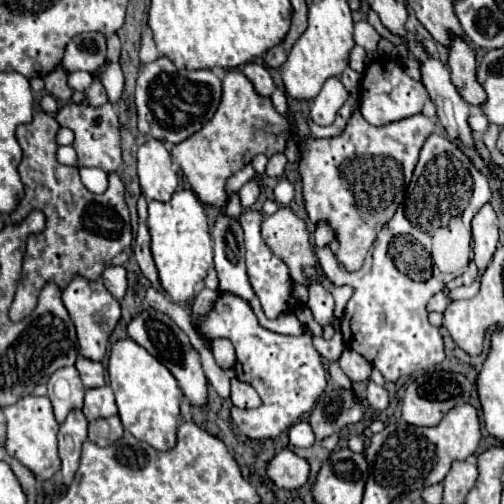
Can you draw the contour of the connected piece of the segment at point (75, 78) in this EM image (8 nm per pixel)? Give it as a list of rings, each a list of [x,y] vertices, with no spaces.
[[[71,72],[67,76],[67,84],[71,90],[79,90],[79,92],[85,92],[91,84],[91,74],[85,74],[85,72]]]

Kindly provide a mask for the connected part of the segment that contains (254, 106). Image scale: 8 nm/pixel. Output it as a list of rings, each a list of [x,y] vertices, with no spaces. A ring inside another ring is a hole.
[[[229,70],[223,78],[223,98],[215,116],[197,134],[189,136],[185,142],[175,144],[171,156],[185,172],[193,192],[199,196],[201,202],[223,206],[227,202],[227,194],[223,190],[225,180],[241,170],[245,164],[249,164],[249,160],[259,152],[285,152],[289,136],[289,116],[279,114],[269,96],[257,94],[253,84],[239,70]]]

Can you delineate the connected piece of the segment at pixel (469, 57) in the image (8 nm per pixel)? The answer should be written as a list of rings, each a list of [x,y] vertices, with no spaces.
[[[453,36],[449,48],[449,70],[461,98],[473,106],[481,106],[481,102],[485,102],[485,90],[475,76],[475,50],[457,36]]]

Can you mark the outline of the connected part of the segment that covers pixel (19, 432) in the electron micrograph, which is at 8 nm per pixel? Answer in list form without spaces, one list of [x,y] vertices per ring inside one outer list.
[[[25,396],[17,404],[3,408],[7,418],[7,452],[15,456],[23,466],[27,466],[37,478],[49,480],[59,472],[61,462],[57,456],[57,420],[53,416],[53,406],[47,396]]]

